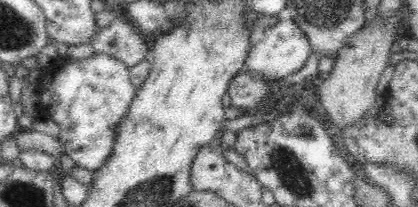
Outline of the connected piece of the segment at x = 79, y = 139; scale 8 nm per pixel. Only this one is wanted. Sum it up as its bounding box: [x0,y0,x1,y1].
[36,53,137,172]

